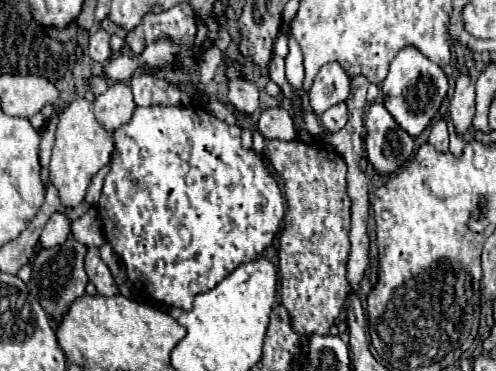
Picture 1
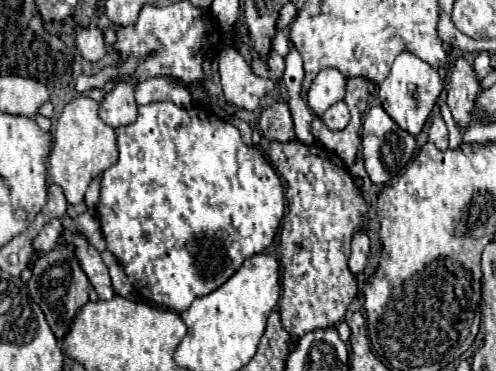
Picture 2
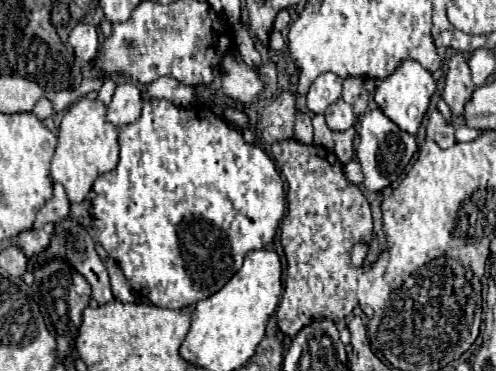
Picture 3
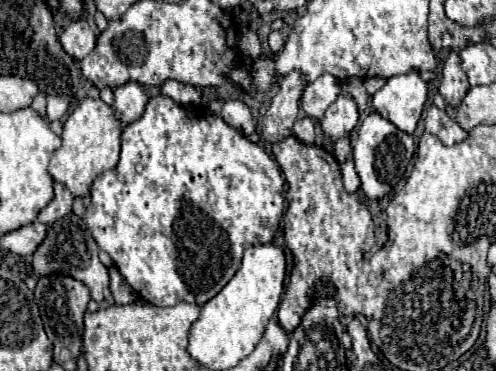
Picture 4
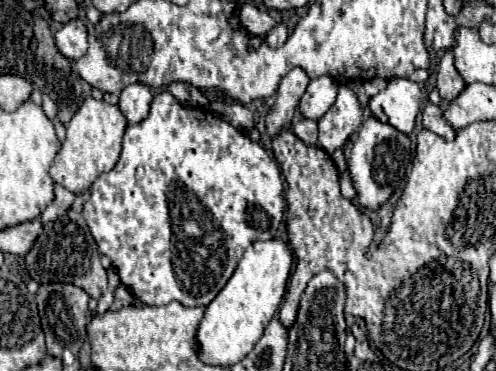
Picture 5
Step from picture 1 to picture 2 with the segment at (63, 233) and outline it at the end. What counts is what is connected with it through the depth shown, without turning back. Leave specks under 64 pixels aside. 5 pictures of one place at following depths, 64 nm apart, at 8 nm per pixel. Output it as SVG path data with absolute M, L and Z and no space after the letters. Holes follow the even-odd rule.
M50 220L48 226L38 232L38 236L32 240L32 248L38 252L38 254L44 254L44 252L50 252L56 244L58 244L58 238L62 234L62 224L60 220Z

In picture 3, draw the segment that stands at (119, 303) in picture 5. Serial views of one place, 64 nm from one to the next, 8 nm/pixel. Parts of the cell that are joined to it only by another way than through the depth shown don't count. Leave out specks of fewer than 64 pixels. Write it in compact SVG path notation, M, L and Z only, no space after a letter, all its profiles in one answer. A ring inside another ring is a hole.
M108 258L108 260L106 260L106 268L108 268L108 274L110 274L114 298L120 300L120 302L134 302L136 298L134 298L134 294L132 294L132 288L130 288L130 284L128 284L128 280L124 278L122 270L118 268L118 264L116 264L112 258Z

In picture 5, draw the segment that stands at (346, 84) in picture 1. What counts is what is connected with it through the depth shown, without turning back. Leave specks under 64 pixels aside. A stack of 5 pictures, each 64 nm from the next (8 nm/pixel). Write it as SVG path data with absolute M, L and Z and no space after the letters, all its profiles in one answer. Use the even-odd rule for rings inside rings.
M320 76L310 80L306 92L300 98L300 112L308 120L320 120L326 110L334 104L338 84L330 76Z

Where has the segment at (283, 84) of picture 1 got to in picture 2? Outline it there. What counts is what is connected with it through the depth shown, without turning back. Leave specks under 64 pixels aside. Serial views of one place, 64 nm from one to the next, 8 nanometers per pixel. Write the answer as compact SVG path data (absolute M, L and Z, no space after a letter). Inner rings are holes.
M270 52L268 58L266 58L266 64L270 66L270 78L274 80L280 80L282 78L282 72L284 72L284 58L278 54L278 52Z

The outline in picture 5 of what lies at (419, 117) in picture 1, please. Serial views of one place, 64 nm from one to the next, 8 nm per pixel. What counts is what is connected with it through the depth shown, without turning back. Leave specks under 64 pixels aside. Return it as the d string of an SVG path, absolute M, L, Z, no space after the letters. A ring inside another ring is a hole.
M390 80L388 88L370 98L372 116L396 130L410 134L420 110L420 86L410 80Z

